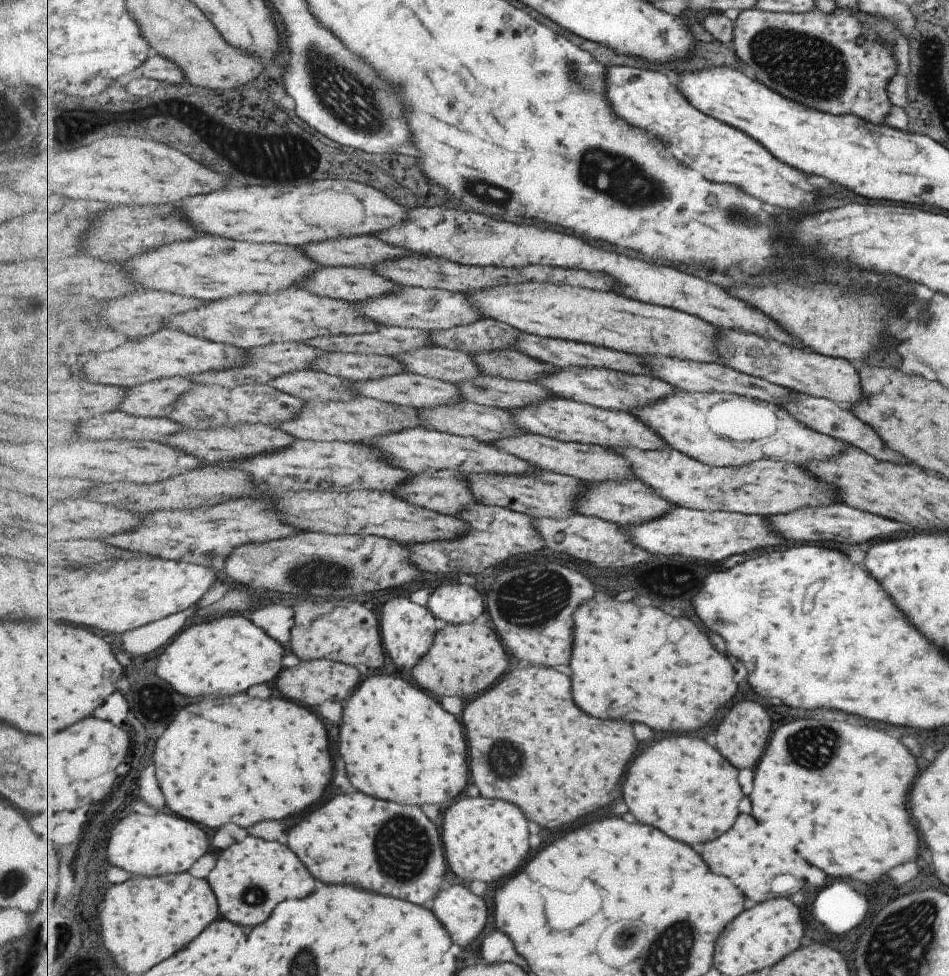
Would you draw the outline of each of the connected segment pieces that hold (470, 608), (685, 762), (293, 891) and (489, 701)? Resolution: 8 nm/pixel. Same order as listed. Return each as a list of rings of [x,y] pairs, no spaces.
[[[443,584],[432,592],[427,607],[447,624],[475,623],[485,612],[485,600],[479,590],[465,584]]]
[[[669,736],[665,740],[659,740],[633,763],[625,783],[625,802],[639,822],[657,826],[671,838],[677,838],[691,846],[715,840],[727,832],[741,812],[739,802],[743,800],[743,796],[745,794],[739,786],[739,770],[717,748],[697,736]]]
[[[247,836],[245,842],[235,842],[227,850],[221,850],[217,866],[207,879],[221,902],[221,916],[241,926],[261,924],[281,900],[305,898],[315,890],[313,874],[289,846],[255,836]]]
[[[542,665],[529,666],[529,668],[517,668],[513,672],[509,672],[497,686],[493,686],[493,690],[487,690],[485,694],[481,694],[479,698],[475,698],[473,702],[469,702],[465,706],[463,712],[463,722],[465,722],[465,730],[469,730],[469,752],[471,752],[471,774],[475,778],[475,784],[479,786],[479,793],[483,798],[509,800],[517,806],[521,806],[525,810],[525,814],[529,814],[531,820],[539,822],[543,828],[561,828],[567,826],[571,822],[575,822],[581,816],[587,816],[591,812],[595,812],[597,808],[603,808],[607,804],[613,802],[613,790],[617,786],[617,782],[623,778],[623,774],[629,768],[629,760],[631,756],[637,752],[639,748],[639,740],[633,734],[633,726],[629,722],[623,720],[599,720],[593,718],[589,714],[585,714],[575,702],[573,702],[573,692],[569,688],[569,676],[561,674],[559,670],[553,667]]]

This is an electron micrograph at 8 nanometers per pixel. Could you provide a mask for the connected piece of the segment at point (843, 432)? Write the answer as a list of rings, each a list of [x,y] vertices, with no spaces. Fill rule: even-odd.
[[[798,392],[793,396],[793,402],[785,402],[782,407],[785,408],[785,410],[789,410],[795,418],[799,418],[806,426],[811,427],[815,431],[820,431],[821,434],[839,439],[847,445],[858,447],[877,460],[897,464],[897,462],[893,462],[893,456],[895,456],[895,454],[893,454],[891,450],[887,450],[887,446],[881,444],[881,440],[877,438],[877,434],[875,434],[869,426],[861,424],[861,422],[853,416],[853,412],[845,408],[845,406],[835,404],[824,398],[807,396],[805,393]]]

